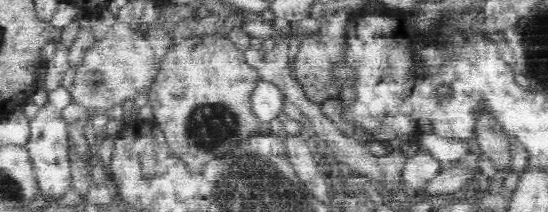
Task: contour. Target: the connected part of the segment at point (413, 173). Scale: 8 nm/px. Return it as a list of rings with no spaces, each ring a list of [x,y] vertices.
[[[418,150],[415,155],[409,157],[404,167],[407,185],[412,185],[415,189],[426,187],[427,182],[441,173],[441,161],[433,157],[427,151]]]

